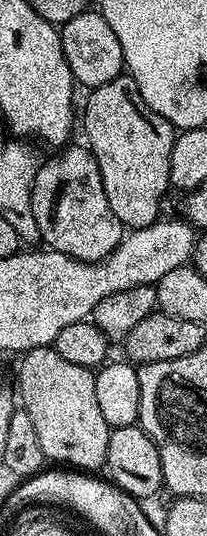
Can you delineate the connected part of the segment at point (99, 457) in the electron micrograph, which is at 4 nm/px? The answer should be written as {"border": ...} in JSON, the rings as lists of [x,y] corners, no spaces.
{"border":[[[52,346],[31,349],[24,352],[20,359],[21,368],[17,371],[17,379],[21,382],[19,403],[35,425],[35,434],[39,437],[39,445],[43,449],[46,460],[53,462],[54,459],[57,462],[54,464],[64,465],[69,469],[80,469],[86,473],[96,472],[96,467],[104,468],[111,429],[107,421],[103,421],[103,412],[95,402],[94,372],[90,368],[75,365],[59,357],[59,353],[54,351]]]}

